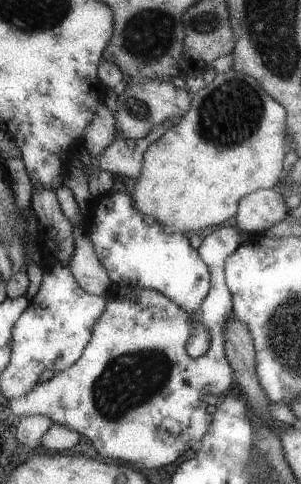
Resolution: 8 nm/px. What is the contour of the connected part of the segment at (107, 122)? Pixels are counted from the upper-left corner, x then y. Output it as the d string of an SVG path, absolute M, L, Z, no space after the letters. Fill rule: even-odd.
M102 103L97 109L94 121L86 129L83 139L92 159L114 141L115 135L115 115L106 104Z

